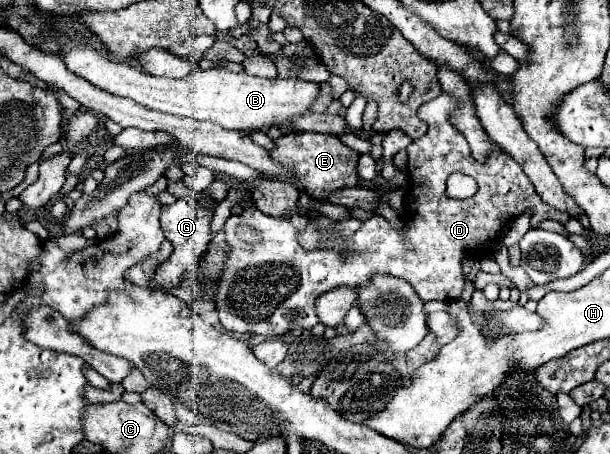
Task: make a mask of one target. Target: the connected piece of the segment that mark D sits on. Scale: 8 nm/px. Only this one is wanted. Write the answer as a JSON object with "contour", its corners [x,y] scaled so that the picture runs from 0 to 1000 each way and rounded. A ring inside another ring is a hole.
{"contour":[[[723,207],[687,238],[687,260],[703,273],[703,286],[697,300],[667,322],[670,425],[684,438],[684,454],[677,458],[680,485],[664,502],[664,515],[638,502],[638,489],[615,471],[598,485],[595,498],[572,529],[566,529],[566,537],[523,555],[503,555],[490,546],[487,507],[477,489],[438,476],[418,454],[402,458],[392,476],[382,471],[369,493],[372,573],[352,643],[352,674],[366,722],[372,731],[431,740],[461,740],[480,722],[507,727],[523,709],[513,670],[523,648],[552,630],[589,634],[605,617],[605,608],[611,608],[611,599],[634,599],[670,617],[697,665],[739,665],[759,643],[759,568],[775,555],[792,559],[798,546],[808,551],[808,537],[815,537],[834,485],[870,463],[874,502],[880,502],[890,485],[913,485],[920,493],[933,489],[936,476],[930,476],[930,467],[920,467],[887,441],[851,361],[818,322],[798,361],[775,352],[762,300],[733,264],[739,238],[749,233],[752,225],[743,211]],[[743,379],[759,379],[779,392],[785,405],[782,427],[766,441],[736,436],[730,423],[730,401]],[[392,493],[408,493],[418,502],[428,533],[421,542],[408,542],[392,529],[385,515]]]}

